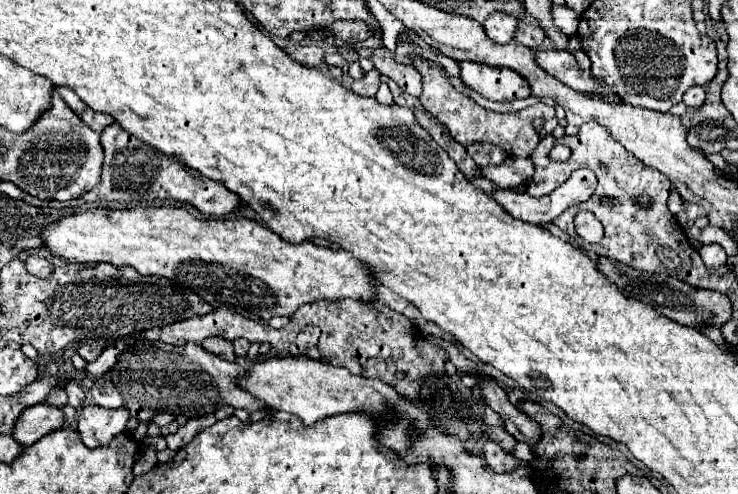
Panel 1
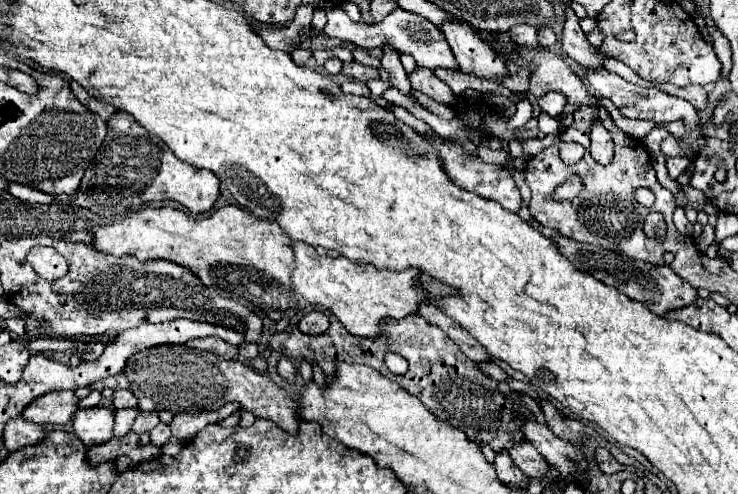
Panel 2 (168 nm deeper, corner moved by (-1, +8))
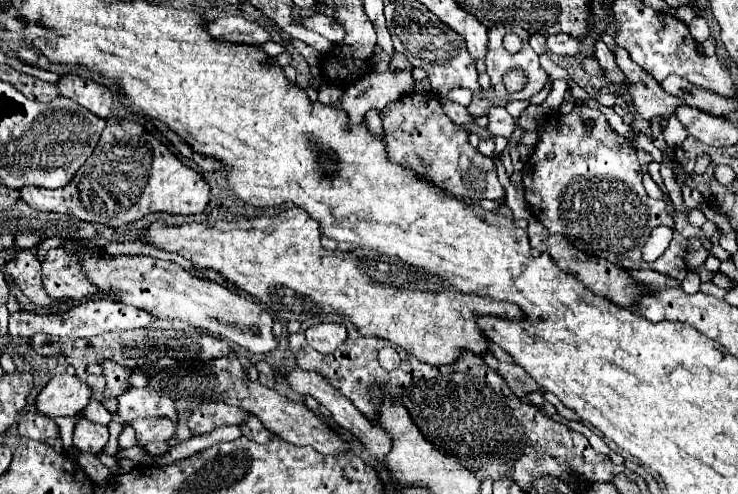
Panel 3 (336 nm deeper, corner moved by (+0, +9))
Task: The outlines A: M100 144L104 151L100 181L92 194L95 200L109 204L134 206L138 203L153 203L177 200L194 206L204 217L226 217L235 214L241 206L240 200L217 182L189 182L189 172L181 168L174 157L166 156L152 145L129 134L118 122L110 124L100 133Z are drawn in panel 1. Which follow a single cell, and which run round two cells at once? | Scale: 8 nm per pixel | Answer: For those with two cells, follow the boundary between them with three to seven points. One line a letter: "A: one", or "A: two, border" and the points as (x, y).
A: one

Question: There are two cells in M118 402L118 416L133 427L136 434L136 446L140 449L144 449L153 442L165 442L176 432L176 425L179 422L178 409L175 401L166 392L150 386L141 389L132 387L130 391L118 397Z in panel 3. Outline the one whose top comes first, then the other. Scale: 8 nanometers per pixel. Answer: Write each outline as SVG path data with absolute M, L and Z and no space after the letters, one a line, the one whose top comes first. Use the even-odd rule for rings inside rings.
M132 387L130 391L122 393L118 397L119 409L118 416L130 423L136 421L136 419L146 419L146 418L166 418L172 419L174 424L177 425L179 422L179 417L177 416L177 406L175 406L175 401L170 397L166 392L158 390L156 387L144 387L144 388L135 388Z
M166 418L136 419L130 425L135 430L136 446L140 449L144 449L153 442L167 441L177 429L172 419Z

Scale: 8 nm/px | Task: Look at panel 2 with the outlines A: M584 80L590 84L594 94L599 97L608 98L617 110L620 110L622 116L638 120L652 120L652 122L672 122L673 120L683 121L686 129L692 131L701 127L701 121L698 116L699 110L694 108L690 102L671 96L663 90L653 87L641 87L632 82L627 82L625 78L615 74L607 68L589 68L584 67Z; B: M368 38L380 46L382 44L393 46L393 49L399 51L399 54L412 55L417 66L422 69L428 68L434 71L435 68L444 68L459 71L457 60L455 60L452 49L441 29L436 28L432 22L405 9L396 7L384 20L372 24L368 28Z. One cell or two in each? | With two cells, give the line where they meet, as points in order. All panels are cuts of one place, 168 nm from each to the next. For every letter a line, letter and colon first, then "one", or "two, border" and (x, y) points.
A: one
B: one

